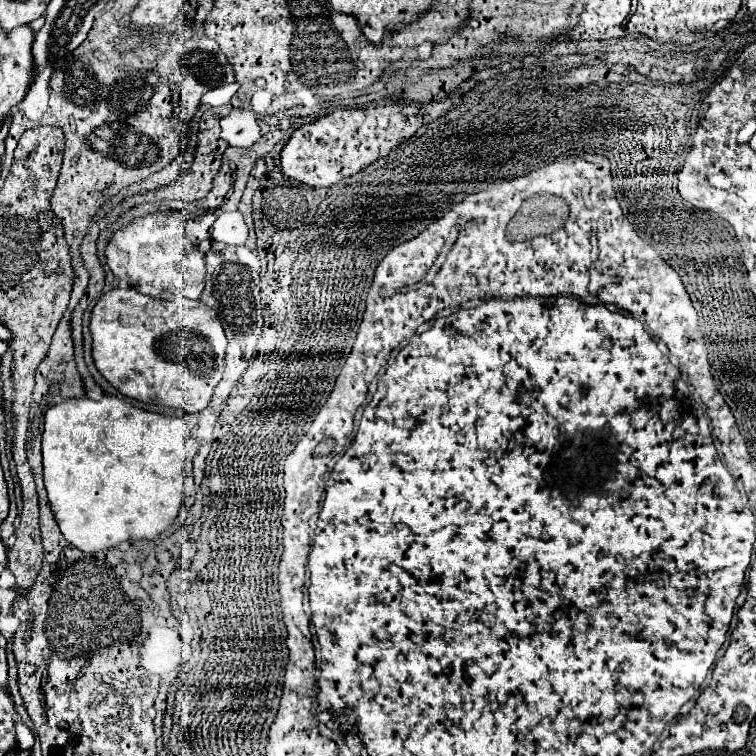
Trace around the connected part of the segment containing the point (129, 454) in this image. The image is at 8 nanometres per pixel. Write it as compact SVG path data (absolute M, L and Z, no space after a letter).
M103 396L99 402L81 398L81 400L63 400L57 406L51 406L45 412L45 432L41 436L43 442L43 468L45 468L45 488L49 494L49 504L51 510L59 522L59 528L63 536L77 546L85 554L99 554L99 552L109 552L119 548L123 542L137 542L137 540L155 540L159 534L169 530L177 516L179 510L185 502L185 490L183 490L183 478L185 478L185 440L187 440L187 430L185 424L189 424L193 416L163 416L163 414L153 414L145 412L141 408L131 406L119 396Z

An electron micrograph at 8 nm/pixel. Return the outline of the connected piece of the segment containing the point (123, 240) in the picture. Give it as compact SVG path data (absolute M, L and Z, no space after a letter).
M161 212L137 218L123 230L117 230L107 250L107 264L120 279L119 286L135 288L141 294L159 300L199 300L205 290L205 258L185 236L185 216L181 212L165 216Z

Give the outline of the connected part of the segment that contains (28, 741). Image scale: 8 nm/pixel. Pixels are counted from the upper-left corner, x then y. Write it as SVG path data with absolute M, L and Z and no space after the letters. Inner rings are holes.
M17 722L15 732L17 732L17 746L19 746L19 750L29 750L33 746L33 732L23 722Z

